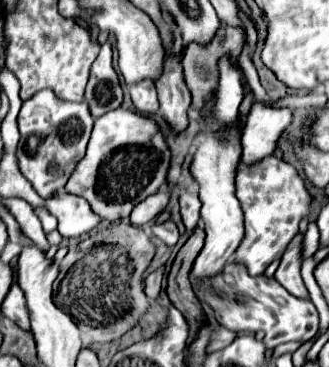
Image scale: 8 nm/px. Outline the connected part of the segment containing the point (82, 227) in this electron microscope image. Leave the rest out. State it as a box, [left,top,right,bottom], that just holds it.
[46,193,100,239]

